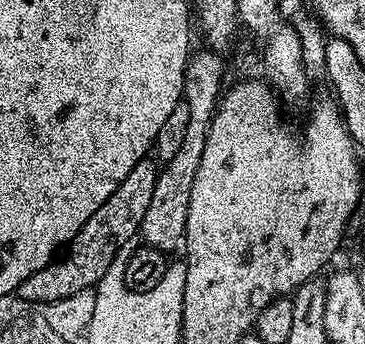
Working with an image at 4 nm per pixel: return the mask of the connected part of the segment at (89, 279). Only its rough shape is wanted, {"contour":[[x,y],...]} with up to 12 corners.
{"contour":[[140,160],[65,250],[16,294],[97,288],[141,232],[159,170]]}

